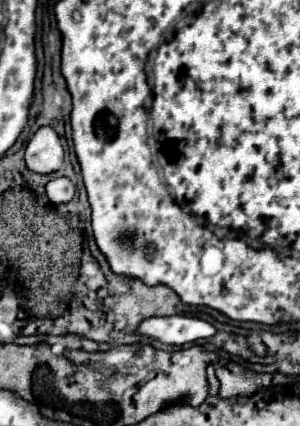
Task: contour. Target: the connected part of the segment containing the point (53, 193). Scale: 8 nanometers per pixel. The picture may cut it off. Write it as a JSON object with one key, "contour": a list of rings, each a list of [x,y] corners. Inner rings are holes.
{"contour":[[[59,177],[59,179],[51,179],[45,185],[45,193],[49,197],[51,203],[59,205],[59,203],[69,203],[75,195],[75,185],[67,179],[67,177]]]}

